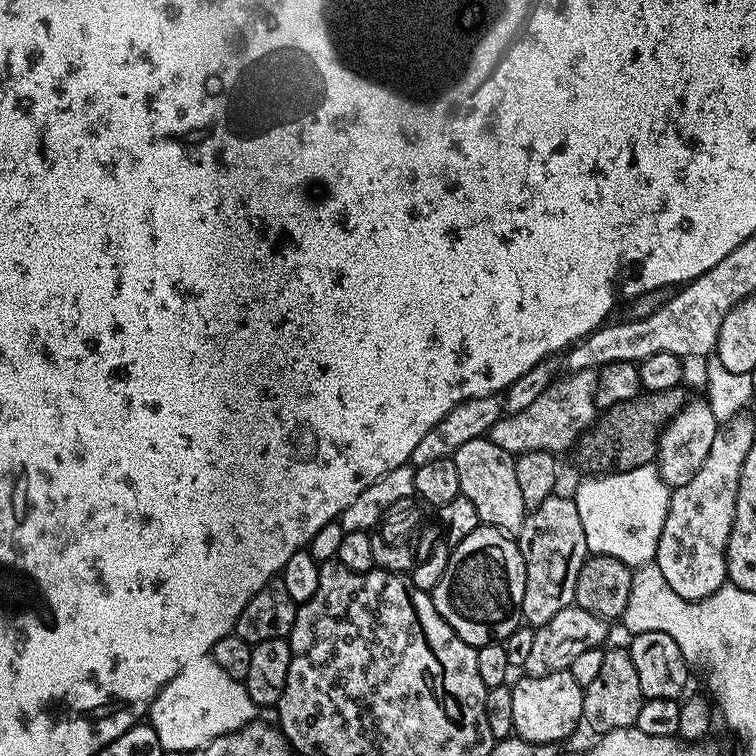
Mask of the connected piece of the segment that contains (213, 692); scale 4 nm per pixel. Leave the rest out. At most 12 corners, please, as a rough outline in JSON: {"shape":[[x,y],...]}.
{"shape":[[186,662],[147,719],[165,753],[204,748],[257,719],[243,680]]}

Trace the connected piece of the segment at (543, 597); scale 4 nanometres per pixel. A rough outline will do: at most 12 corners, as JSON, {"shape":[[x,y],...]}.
{"shape":[[550,495],[518,533],[528,626],[573,607],[590,555],[575,499]]}

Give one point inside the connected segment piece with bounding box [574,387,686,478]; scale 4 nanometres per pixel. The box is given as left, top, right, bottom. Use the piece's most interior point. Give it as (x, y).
(625, 436)

